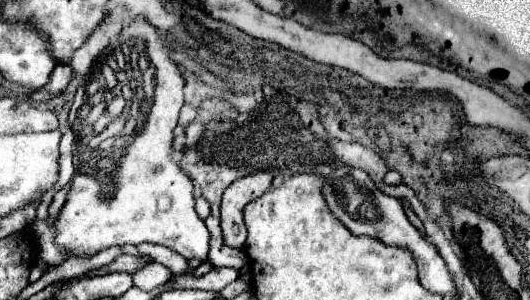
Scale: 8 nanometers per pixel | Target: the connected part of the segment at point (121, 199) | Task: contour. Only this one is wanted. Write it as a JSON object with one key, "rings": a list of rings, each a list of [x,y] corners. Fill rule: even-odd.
{"rings":[[[146,19],[132,21],[122,29],[118,39],[110,43],[108,51],[102,53],[102,59],[94,65],[94,71],[90,71],[86,95],[84,107],[70,109],[70,127],[76,135],[74,177],[72,189],[56,223],[56,245],[68,249],[74,257],[88,257],[106,247],[126,243],[140,245],[148,241],[166,245],[184,259],[198,257],[208,261],[210,235],[194,209],[192,181],[172,161],[174,129],[178,123],[178,113],[184,105],[184,79],[180,77],[176,63],[170,59],[168,41],[156,35],[156,29]],[[118,97],[122,99],[120,109],[110,111],[110,105]]]}

